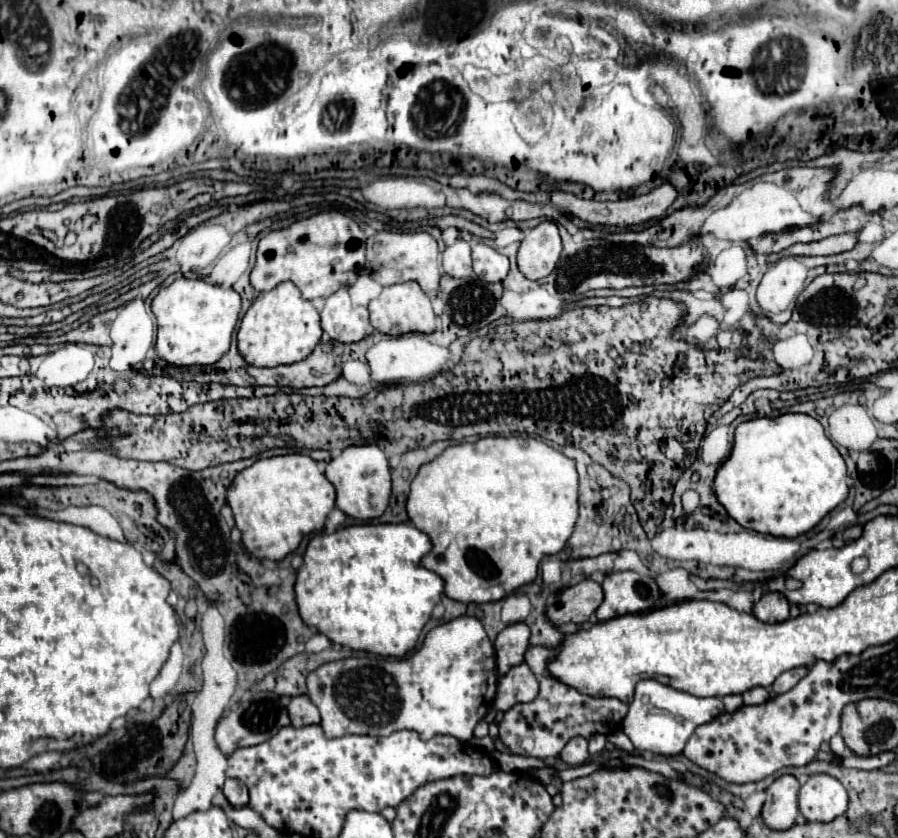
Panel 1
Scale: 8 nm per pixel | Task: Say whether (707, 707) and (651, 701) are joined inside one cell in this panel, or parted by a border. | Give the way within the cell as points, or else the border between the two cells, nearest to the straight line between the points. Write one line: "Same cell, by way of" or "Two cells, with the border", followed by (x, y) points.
Same cell, by way of (682, 706)

